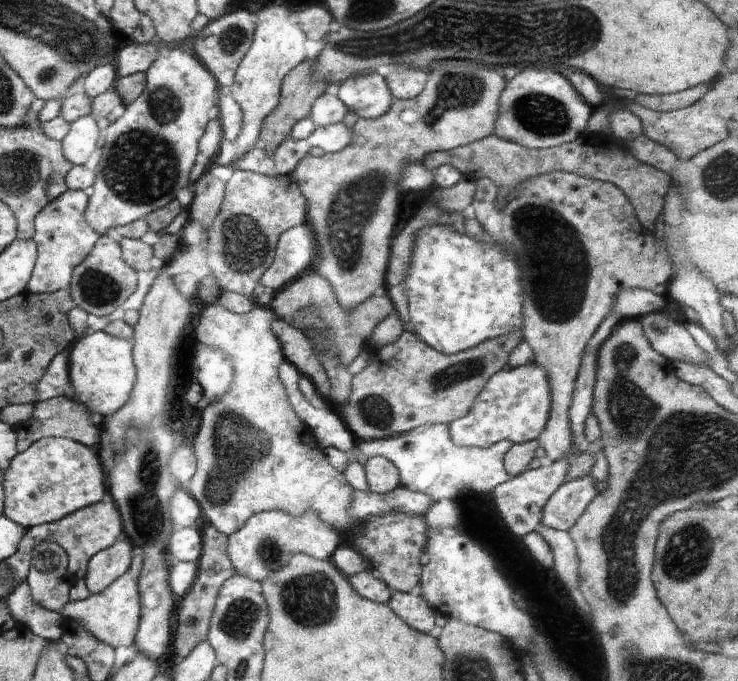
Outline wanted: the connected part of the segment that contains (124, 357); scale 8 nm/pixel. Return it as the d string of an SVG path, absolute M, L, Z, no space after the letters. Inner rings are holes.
M96 331L79 338L71 348L69 357L69 380L74 388L73 398L90 413L112 416L120 410L134 388L136 368L133 362L133 340L124 340Z

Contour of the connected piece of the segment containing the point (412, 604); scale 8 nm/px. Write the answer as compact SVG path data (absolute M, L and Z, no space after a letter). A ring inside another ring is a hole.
M393 592L392 600L390 600L390 608L392 612L402 618L410 628L422 632L422 634L433 634L436 632L436 620L433 608L427 601L416 594L406 592Z

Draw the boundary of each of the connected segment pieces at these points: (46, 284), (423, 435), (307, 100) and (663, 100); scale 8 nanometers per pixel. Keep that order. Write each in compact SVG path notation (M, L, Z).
M66 189L60 196L51 200L35 216L32 240L38 254L27 290L40 293L54 293L68 289L74 269L92 250L96 240L101 237L84 218L89 197L81 190Z
M433 424L431 427L400 432L380 440L357 441L354 450L346 452L328 446L324 446L324 451L332 468L341 473L346 470L352 458L366 456L370 459L374 456L382 456L398 469L404 487L412 492L426 494L430 500L436 502L440 498L450 500L464 492L466 494L468 492L478 492L478 494L493 492L496 486L506 482L510 477L503 460L511 446L510 440L500 441L488 448L454 446L448 427L443 424Z
M306 59L293 68L285 77L281 86L280 102L278 106L266 116L262 123L262 130L260 132L259 141L264 144L264 150L268 156L274 154L274 150L289 137L290 131L296 122L306 118L312 110L312 104L316 102L316 98L320 98L324 91L327 90L328 84L322 80L312 80L312 60Z
M702 84L702 86L696 86L696 88L688 88L684 92L672 94L672 96L636 96L634 102L638 106L643 106L656 112L675 111L698 102L708 90L708 84Z

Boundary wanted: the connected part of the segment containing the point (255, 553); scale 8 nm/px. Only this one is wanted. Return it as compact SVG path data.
M267 510L250 516L240 530L229 536L227 553L235 574L261 583L268 578L266 573L282 568L290 556L305 554L316 560L326 560L331 558L338 544L338 532L326 526L316 512L292 516L286 510Z

